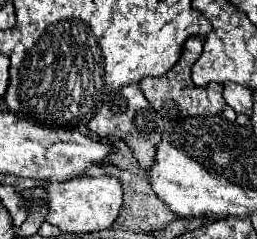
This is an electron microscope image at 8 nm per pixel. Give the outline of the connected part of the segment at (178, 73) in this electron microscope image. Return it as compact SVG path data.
M192 36L192 38L186 40L182 56L180 56L180 60L176 62L176 66L172 70L168 70L162 78L142 78L140 88L146 96L146 100L166 120L174 120L174 118L180 118L180 116L216 116L216 114L224 112L224 108L226 108L226 100L222 96L224 88L220 84L198 88L198 86L194 86L194 82L190 78L190 66L196 62L200 52L202 52L202 38Z

